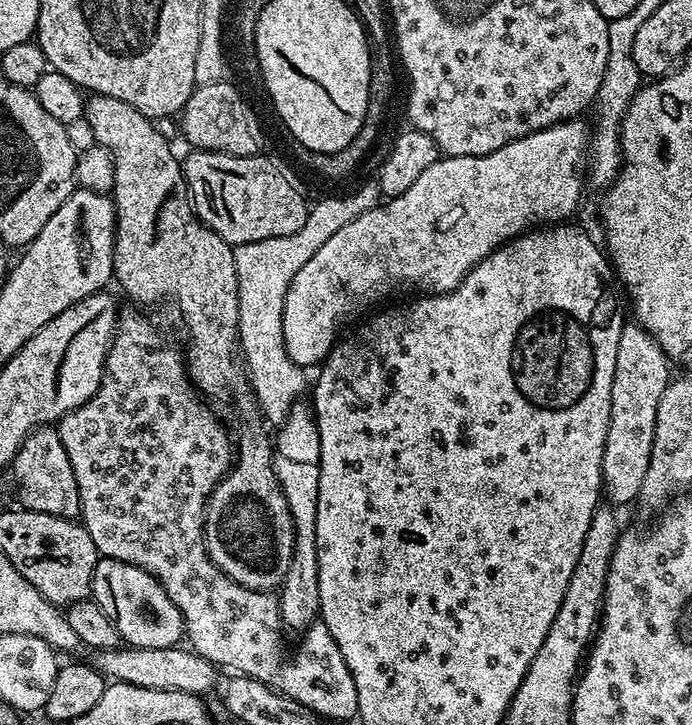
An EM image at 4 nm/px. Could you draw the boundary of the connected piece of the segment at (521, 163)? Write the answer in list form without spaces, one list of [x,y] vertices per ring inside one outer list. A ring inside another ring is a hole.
[[[580,118],[564,120],[561,124],[555,124],[549,128],[532,132],[529,136],[518,138],[485,156],[444,156],[436,160],[434,166],[429,166],[416,179],[414,186],[410,186],[410,190],[385,199],[377,204],[375,208],[366,210],[366,214],[358,214],[358,218],[354,218],[354,222],[342,226],[342,230],[338,230],[338,234],[334,234],[329,238],[318,250],[318,254],[314,254],[314,258],[310,258],[310,262],[306,262],[306,266],[302,266],[302,270],[298,270],[298,274],[294,274],[294,282],[290,282],[290,290],[286,290],[286,306],[282,310],[282,334],[284,335],[286,354],[299,368],[311,369],[311,364],[316,366],[323,362],[328,356],[328,351],[336,345],[337,339],[341,335],[340,327],[351,316],[356,316],[359,312],[364,311],[364,313],[367,313],[369,311],[367,308],[371,304],[376,304],[379,300],[394,295],[395,292],[439,294],[454,290],[464,281],[464,275],[478,262],[482,262],[482,258],[489,256],[495,248],[501,248],[503,244],[507,244],[515,236],[522,236],[525,232],[535,229],[537,226],[551,226],[557,222],[567,221],[571,217],[568,215],[579,206],[580,195],[585,195],[586,192],[586,180],[582,175],[582,165],[585,163],[586,153],[590,148],[590,128],[589,125],[584,125],[582,121],[583,119]]]

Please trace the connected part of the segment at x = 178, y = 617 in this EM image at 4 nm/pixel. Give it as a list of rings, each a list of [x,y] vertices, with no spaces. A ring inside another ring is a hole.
[[[97,559],[92,575],[91,599],[95,600],[96,605],[106,614],[106,618],[110,618],[125,645],[133,648],[174,648],[185,639],[184,619],[178,606],[170,602],[170,594],[166,594],[162,585],[144,568],[121,560]]]

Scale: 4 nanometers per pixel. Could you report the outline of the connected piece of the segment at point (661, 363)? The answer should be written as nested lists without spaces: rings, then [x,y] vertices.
[[[625,323],[622,338],[618,338],[618,358],[614,358],[614,386],[610,390],[610,426],[606,430],[606,446],[602,454],[603,491],[613,500],[611,503],[628,504],[637,499],[642,490],[642,478],[646,478],[646,466],[650,466],[650,450],[654,450],[654,422],[658,414],[658,398],[666,390],[670,379],[670,361],[658,342],[639,323]]]

